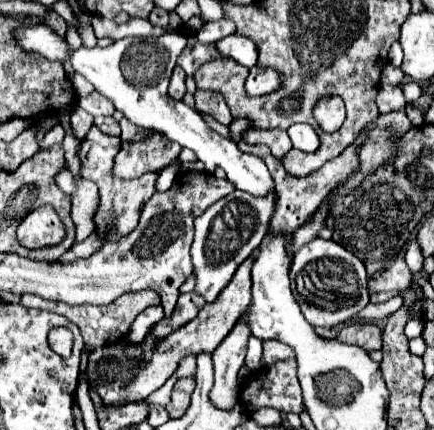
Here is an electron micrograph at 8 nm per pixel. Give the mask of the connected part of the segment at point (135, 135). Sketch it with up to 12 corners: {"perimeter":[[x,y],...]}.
{"perimeter":[[123,118],[121,124],[121,140],[135,142],[141,140],[141,128],[127,122]]}

